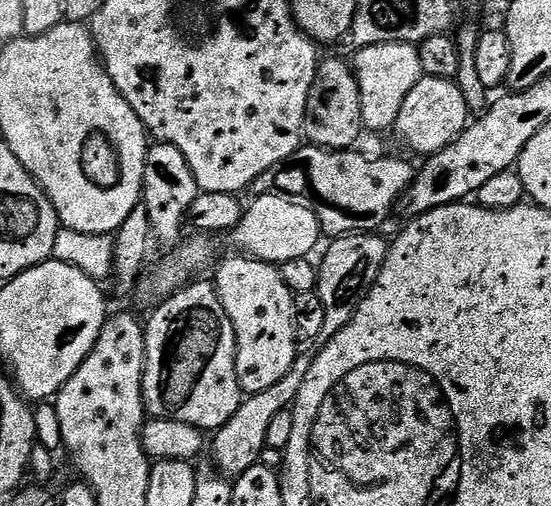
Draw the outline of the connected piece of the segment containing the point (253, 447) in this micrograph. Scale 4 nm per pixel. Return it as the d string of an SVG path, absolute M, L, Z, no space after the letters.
M297 356L290 371L286 371L286 375L282 375L282 379L274 383L274 387L266 387L266 391L258 391L245 396L241 400L238 411L230 415L230 419L223 427L215 430L213 437L216 438L213 441L211 438L210 453L212 449L211 460L221 473L235 479L241 477L246 471L250 471L250 467L261 464L263 457L260 456L268 449L266 430L270 427L274 415L278 415L278 411L291 409L295 405L298 391L302 391L302 383L306 383L306 373L310 371L311 366L311 356Z

